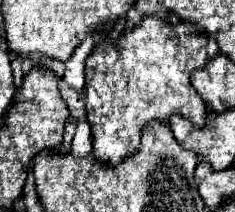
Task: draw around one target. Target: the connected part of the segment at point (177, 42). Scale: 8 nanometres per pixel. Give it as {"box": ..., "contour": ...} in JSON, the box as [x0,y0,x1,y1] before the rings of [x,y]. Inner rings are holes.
{"box":[84,16,208,166],"contour":[[[142,16],[142,20],[120,34],[118,38],[100,36],[86,58],[86,70],[98,66],[98,78],[86,78],[84,98],[87,121],[92,126],[94,156],[116,166],[124,156],[132,154],[140,144],[142,126],[148,120],[166,122],[170,114],[180,112],[190,122],[202,126],[208,118],[204,100],[190,84],[192,70],[208,62],[208,36],[196,32],[194,24],[170,26],[156,16]],[[156,102],[156,110],[148,110]]]}

